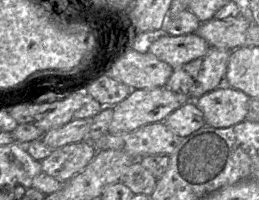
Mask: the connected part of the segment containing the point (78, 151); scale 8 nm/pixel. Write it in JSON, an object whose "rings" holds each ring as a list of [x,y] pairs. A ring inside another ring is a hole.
{"rings":[[[88,141],[76,142],[52,149],[49,156],[41,160],[42,172],[65,183],[82,169],[84,169],[97,154],[96,146]]]}

